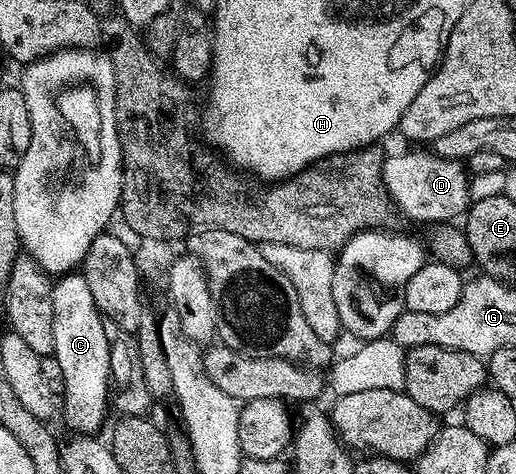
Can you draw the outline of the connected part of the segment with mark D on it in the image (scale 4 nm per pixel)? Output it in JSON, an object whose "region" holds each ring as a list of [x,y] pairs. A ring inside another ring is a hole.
{"region":[[[430,150],[389,155],[385,157],[383,164],[383,182],[395,209],[412,220],[430,222],[429,224],[453,221],[454,217],[461,217],[467,211],[472,196],[468,190],[468,178],[470,179],[469,173],[461,161],[446,159]]]}

